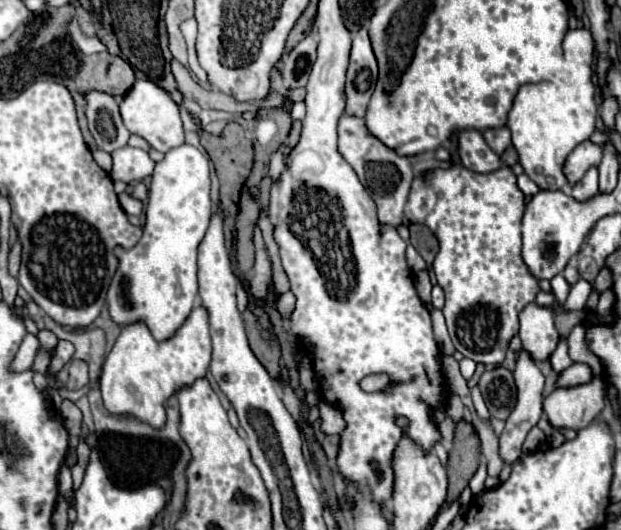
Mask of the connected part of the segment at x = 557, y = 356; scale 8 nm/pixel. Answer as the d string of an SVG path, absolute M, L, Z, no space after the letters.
M564 339L558 343L558 349L552 353L550 363L552 363L552 367L554 367L556 373L560 373L560 371L564 371L566 367L572 365L572 361L568 357L568 349L566 349L566 341Z

